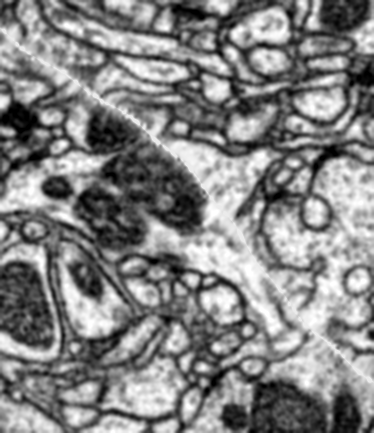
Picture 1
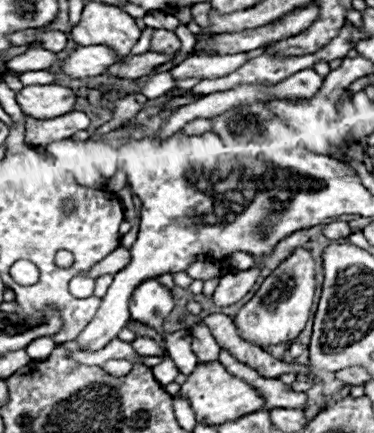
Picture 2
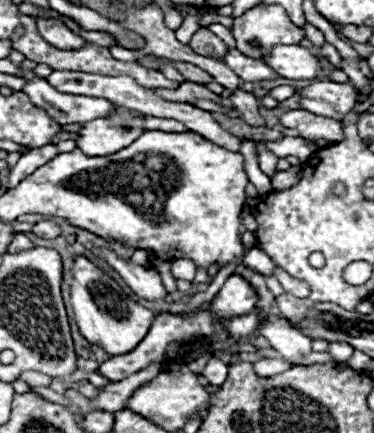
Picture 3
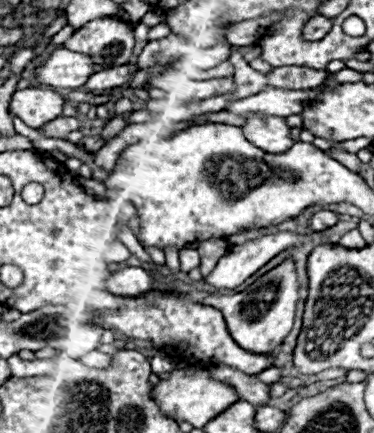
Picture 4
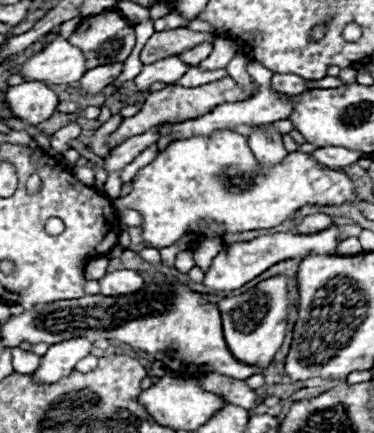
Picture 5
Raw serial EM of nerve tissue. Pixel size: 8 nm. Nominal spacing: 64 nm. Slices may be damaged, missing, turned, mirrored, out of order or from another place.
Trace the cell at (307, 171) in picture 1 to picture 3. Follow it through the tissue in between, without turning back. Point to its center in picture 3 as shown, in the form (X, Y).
(280, 180)

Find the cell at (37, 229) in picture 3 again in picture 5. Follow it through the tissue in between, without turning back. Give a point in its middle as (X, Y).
(317, 222)

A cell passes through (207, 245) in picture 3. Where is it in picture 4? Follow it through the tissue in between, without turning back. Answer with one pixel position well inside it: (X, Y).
(209, 181)

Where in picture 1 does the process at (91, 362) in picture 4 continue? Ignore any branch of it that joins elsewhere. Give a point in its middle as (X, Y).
(255, 366)

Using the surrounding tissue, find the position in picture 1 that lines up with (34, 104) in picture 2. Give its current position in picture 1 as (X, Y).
(337, 106)

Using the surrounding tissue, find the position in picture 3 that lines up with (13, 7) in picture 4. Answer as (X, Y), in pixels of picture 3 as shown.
(358, 1)

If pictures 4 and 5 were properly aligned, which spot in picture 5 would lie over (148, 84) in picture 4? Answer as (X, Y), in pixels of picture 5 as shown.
(149, 78)

